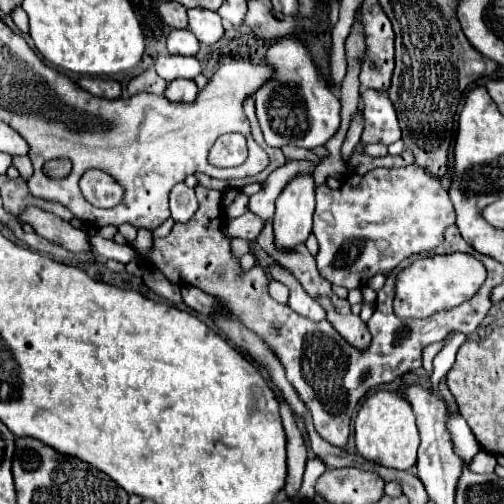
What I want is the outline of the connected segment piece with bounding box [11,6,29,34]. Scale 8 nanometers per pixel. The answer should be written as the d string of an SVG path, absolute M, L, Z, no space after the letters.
M21 6L15 8L15 12L13 12L11 18L13 18L13 22L15 22L15 26L19 28L21 34L27 34L27 32L29 32L29 26L27 26L27 14L21 10Z

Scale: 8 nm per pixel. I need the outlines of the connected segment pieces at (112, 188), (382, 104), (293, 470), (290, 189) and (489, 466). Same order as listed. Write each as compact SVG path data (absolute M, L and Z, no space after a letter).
M87 170L81 176L79 186L85 200L97 208L113 208L123 196L123 190L117 186L117 182L103 170Z
M365 90L363 98L363 118L365 130L361 134L363 144L393 144L401 138L401 128L397 122L395 108L387 94L379 94L377 90Z
M281 402L281 418L283 418L283 426L287 432L287 466L289 466L289 476L287 476L287 494L293 498L297 494L297 490L301 488L301 478L303 478L303 470L305 470L305 462L307 462L307 448L303 442L303 436L295 424L293 412L291 408Z
M297 174L277 198L273 216L277 246L297 246L307 240L315 212L315 184L311 174Z
M479 450L479 454L477 454L477 456L473 458L473 462L469 464L469 468L471 468L473 472L485 472L485 474L493 472L495 466L497 466L495 456L493 456L493 454L487 454L485 450Z

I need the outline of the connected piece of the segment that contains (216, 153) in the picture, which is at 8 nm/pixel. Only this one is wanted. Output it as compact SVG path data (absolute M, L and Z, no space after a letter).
M223 134L217 138L209 152L209 162L225 168L241 165L248 156L248 149L243 134Z

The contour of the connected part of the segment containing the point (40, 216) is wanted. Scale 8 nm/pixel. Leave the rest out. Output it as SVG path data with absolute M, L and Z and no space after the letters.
M29 206L25 208L21 214L19 214L19 220L23 224L31 224L33 230L51 240L51 242L57 242L59 246L67 248L69 252L85 252L89 250L89 240L87 240L87 234L79 228L73 228L69 222L57 218L55 214L49 214L37 206Z

